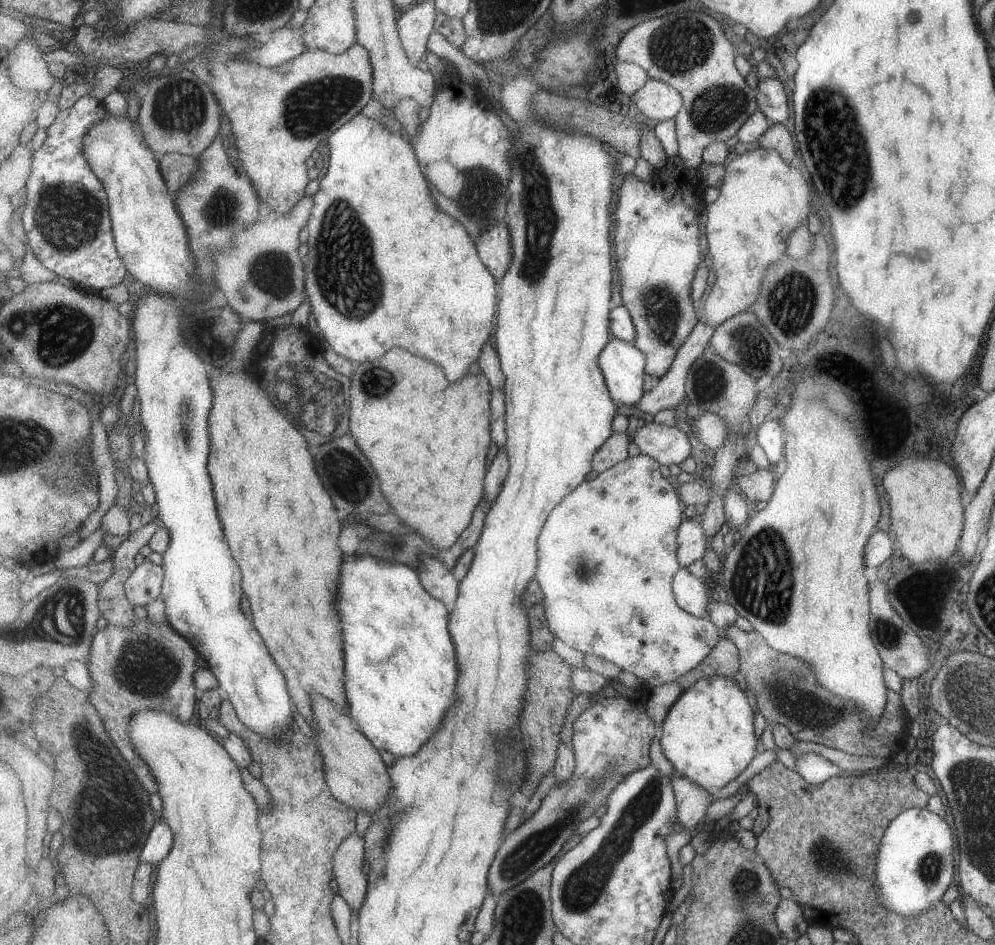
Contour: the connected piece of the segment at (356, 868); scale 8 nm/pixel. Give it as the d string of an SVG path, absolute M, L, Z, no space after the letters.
M357 832L349 836L333 856L333 874L338 892L352 910L353 919L359 915L367 896L368 874L363 874L365 861L365 837Z

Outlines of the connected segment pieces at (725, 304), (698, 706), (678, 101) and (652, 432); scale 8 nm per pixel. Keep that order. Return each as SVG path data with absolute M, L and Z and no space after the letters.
M764 147L755 148L754 150L738 149L732 156L732 158L725 165L726 177L722 181L720 187L720 195L718 199L707 205L704 211L704 216L707 218L706 221L706 238L708 241L708 250L710 257L712 258L711 268L714 270L716 275L716 284L711 289L707 300L705 300L704 312L700 314L699 320L705 319L706 323L717 328L722 323L725 323L729 318L738 316L740 313L745 313L747 308L753 307L753 304L757 303L759 296L761 296L761 288L764 285L765 274L767 274L769 266L776 264L777 260L781 259L784 255L785 248L787 247L787 239L791 235L795 228L807 218L807 212L809 212L809 186L801 174L801 170L797 166L791 166L791 164L785 164L781 154L774 149L767 149Z
M720 675L703 678L685 690L662 725L660 743L666 758L679 774L703 790L715 792L725 788L753 762L761 750L760 738L755 736L755 712L745 692L733 679Z
M650 79L634 97L634 109L639 109L652 123L675 119L683 109L683 96L668 83Z
M652 422L631 431L630 437L640 447L643 455L652 457L662 466L678 465L691 457L691 440L677 426L669 427L660 422Z

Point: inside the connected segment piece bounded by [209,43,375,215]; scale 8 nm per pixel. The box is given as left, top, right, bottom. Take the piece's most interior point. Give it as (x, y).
(278, 116)

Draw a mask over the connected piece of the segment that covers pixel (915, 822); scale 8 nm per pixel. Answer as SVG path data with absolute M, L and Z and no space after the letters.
M912 807L902 811L892 819L882 833L879 844L877 844L877 868L875 868L875 884L881 898L881 908L887 908L889 912L897 916L921 916L923 912L929 912L942 900L942 895L949 888L953 880L953 838L947 822L925 809Z

